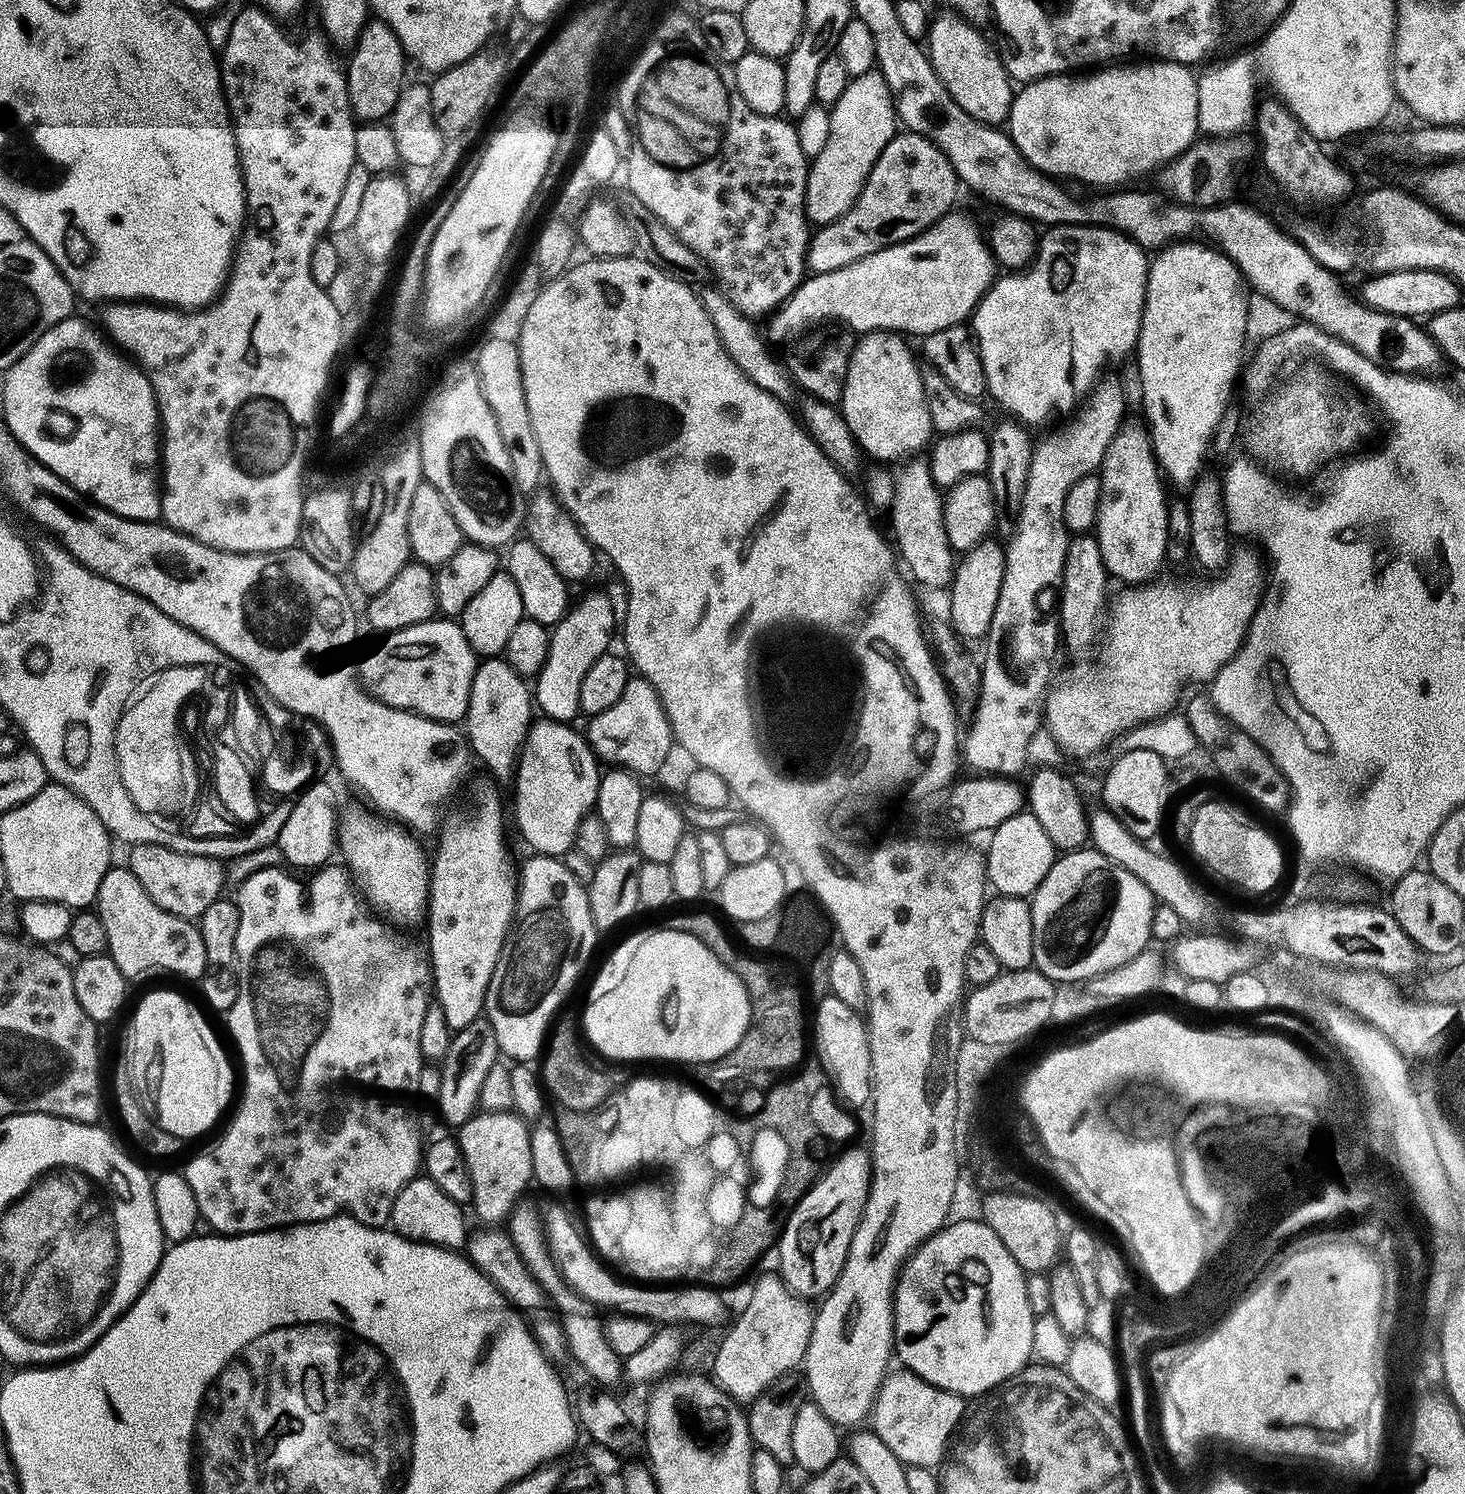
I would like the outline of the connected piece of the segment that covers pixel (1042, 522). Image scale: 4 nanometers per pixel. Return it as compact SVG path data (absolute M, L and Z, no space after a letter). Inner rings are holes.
M1107 376L1096 381L1092 391L1079 405L1075 413L1076 421L1065 432L1035 441L1020 511L1015 515L1014 527L1006 540L1004 577L1002 590L998 594L998 606L994 606L994 618L990 618L990 630L982 648L984 669L981 674L980 697L976 713L967 725L968 733L965 736L963 733L962 736L962 760L973 768L973 773L1019 777L1019 772L1024 768L1024 759L1028 756L1028 743L1031 742L1036 727L1041 727L1042 707L1050 686L1048 678L1052 674L1052 659L1056 656L1056 644L1058 648L1062 640L1057 621L1053 617L1051 620L1048 615L1051 612L1053 615L1058 589L1064 583L1064 563L1070 539L1070 531L1063 522L1063 504L1069 490L1079 479L1099 469L1114 434L1126 420L1126 393L1121 377Z

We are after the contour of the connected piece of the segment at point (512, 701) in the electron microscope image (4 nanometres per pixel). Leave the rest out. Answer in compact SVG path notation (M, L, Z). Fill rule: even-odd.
M487 657L476 667L464 719L465 739L471 753L480 758L500 782L513 779L518 753L534 713L534 700L525 677L513 670L503 657Z

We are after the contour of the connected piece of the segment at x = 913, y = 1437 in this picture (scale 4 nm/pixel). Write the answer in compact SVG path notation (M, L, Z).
M903 1366L897 1368L897 1372L889 1371L880 1383L870 1413L871 1427L904 1465L935 1469L943 1461L966 1411L965 1397L942 1390Z

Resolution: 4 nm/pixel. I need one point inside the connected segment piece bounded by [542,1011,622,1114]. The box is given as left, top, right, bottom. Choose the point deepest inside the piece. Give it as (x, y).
(573, 1077)

